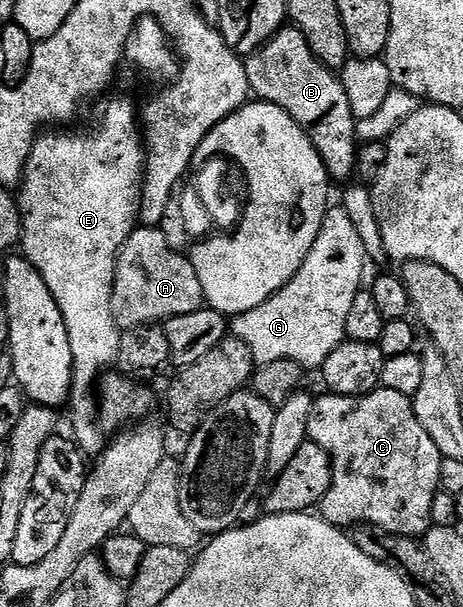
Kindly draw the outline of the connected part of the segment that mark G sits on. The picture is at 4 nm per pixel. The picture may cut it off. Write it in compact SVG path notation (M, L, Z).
M342 207L329 208L322 219L322 227L318 231L318 239L314 239L314 247L306 255L302 267L291 279L281 287L266 303L254 307L254 311L239 313L230 321L231 336L242 339L246 347L250 347L250 355L256 365L278 363L278 359L290 359L298 363L301 369L311 371L319 370L326 363L330 351L337 349L345 341L346 319L354 302L354 297L362 290L360 280L364 277L366 258L362 247L362 238L350 215Z

